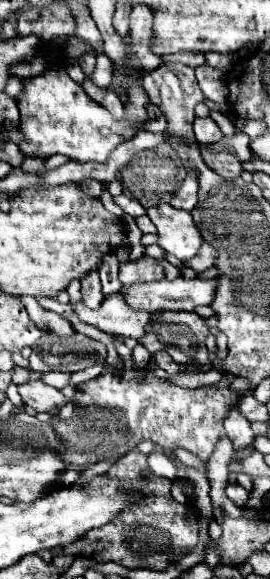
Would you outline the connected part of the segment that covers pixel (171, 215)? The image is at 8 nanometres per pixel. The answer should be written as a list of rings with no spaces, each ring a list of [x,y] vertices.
[[[160,203],[156,207],[148,207],[146,215],[156,225],[160,235],[158,245],[166,253],[178,257],[180,261],[188,261],[198,253],[204,237],[190,213],[174,209],[168,203]]]

